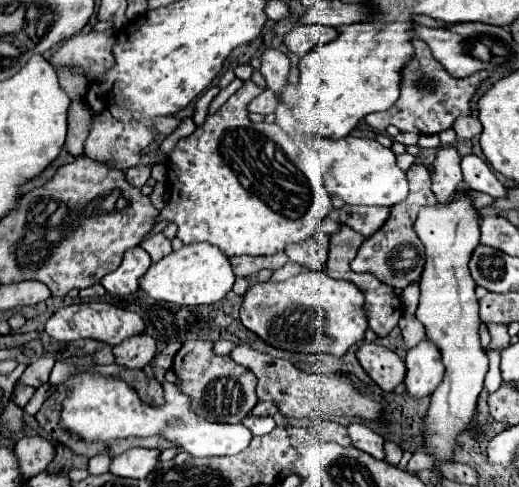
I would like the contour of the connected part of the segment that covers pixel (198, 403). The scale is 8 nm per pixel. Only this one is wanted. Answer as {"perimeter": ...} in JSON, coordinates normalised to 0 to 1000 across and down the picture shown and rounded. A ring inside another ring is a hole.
{"perimeter":[[[355,700],[335,729],[335,766],[351,778],[347,799],[366,811],[370,840],[412,869],[462,869],[493,832],[493,774],[474,754],[451,745],[439,729],[416,729],[408,700]]]}

